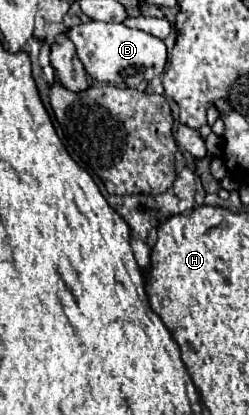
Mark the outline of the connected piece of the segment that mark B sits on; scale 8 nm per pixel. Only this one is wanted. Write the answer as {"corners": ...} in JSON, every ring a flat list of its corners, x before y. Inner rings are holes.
{"corners":[[88,21,80,27,72,27,66,31,70,41,76,47,76,53,86,69,96,81,122,85,122,87,136,87,142,81,150,81,162,75,168,53,162,39,140,31,130,29,124,23,102,23,102,21]]}

